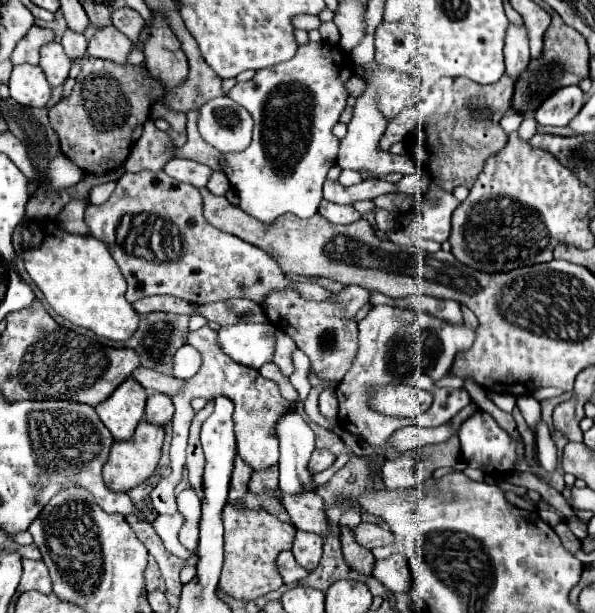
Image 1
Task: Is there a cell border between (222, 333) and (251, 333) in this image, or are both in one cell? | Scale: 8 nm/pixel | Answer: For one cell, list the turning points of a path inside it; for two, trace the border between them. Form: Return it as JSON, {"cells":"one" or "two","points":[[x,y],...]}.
{"cells":"one","points":[[237,334]]}

